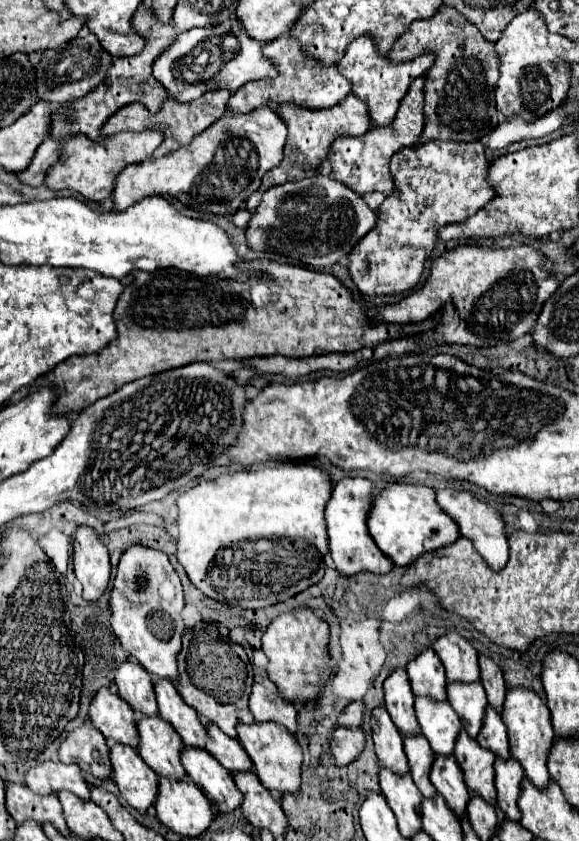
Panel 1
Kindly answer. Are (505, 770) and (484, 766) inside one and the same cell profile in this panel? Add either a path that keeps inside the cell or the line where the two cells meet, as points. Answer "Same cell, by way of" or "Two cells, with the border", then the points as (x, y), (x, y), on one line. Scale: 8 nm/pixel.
Two cells, with the border (496, 757), (494, 763), (494, 783), (497, 791), (497, 804)

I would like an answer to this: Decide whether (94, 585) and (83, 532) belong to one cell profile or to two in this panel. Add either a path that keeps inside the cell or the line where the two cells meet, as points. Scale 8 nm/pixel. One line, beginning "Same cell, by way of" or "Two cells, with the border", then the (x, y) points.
Same cell, by way of (93, 559)

